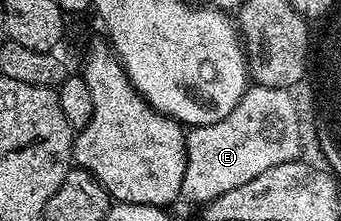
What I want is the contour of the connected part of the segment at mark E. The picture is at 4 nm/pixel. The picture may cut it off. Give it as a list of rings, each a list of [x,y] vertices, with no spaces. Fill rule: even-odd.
[[[253,83],[237,100],[235,111],[231,111],[227,119],[219,119],[219,123],[210,125],[195,125],[186,132],[186,169],[180,194],[184,200],[199,205],[209,204],[223,192],[287,162],[287,157],[293,155],[287,153],[287,145],[283,145],[283,149],[273,143],[267,145],[267,139],[263,139],[267,137],[263,135],[263,123],[255,123],[255,119],[263,115],[263,109],[267,109],[267,93],[261,91],[261,85]]]

